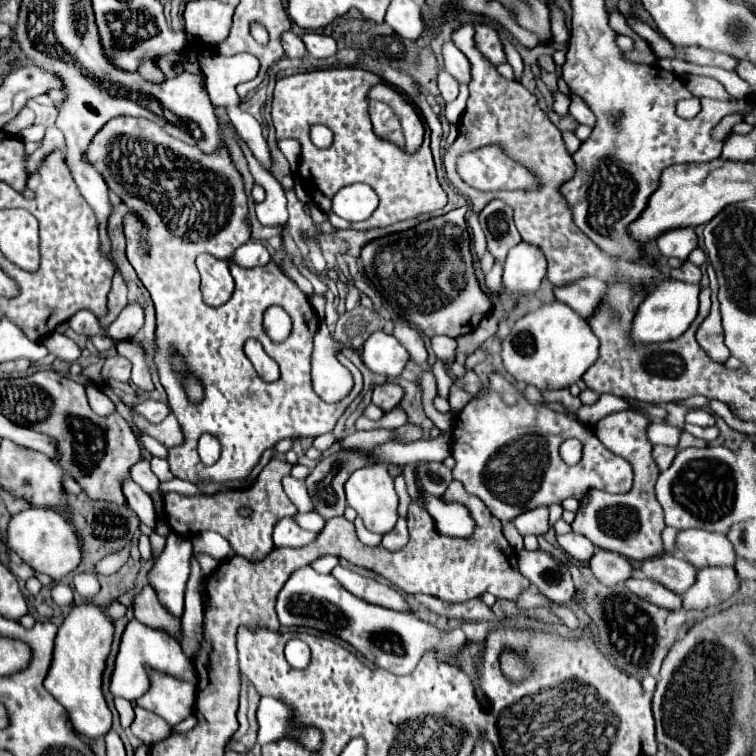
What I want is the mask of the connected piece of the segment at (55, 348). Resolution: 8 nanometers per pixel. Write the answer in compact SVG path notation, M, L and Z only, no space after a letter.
M60 332L48 334L48 336L42 340L42 344L48 348L50 354L54 354L54 356L60 358L60 360L76 362L76 360L80 358L80 348L76 346L76 342L70 340L70 338L66 338L66 336L60 334Z

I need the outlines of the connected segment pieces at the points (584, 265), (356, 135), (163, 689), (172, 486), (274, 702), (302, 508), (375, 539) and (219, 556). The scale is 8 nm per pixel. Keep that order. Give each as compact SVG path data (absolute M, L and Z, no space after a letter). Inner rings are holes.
M462 22L454 32L452 32L452 42L466 54L470 60L470 98L468 106L460 118L458 126L458 136L456 140L446 148L444 152L444 168L452 184L472 202L472 212L480 212L490 200L498 198L504 200L508 206L514 210L514 222L516 228L526 244L538 246L546 260L548 260L548 280L554 286L564 286L570 284L582 276L596 276L602 282L610 280L628 280L632 288L642 288L648 284L660 284L666 280L670 274L658 272L656 268L632 264L626 260L612 260L606 256L580 228L576 228L572 220L572 212L568 210L568 204L564 196L560 196L560 184L564 180L570 180L576 172L576 164L572 156L564 148L564 140L560 130L548 120L548 116L540 110L538 100L516 80L504 80L498 72L496 66L486 60L486 56L476 48L474 42L474 26L472 22ZM491 144L500 144L505 152L520 164L524 164L528 170L536 174L540 180L538 190L514 190L514 192L478 192L470 186L466 186L458 172L456 172L456 158L462 152L468 150L478 150ZM538 166L538 168L532 168Z
M328 68L282 78L277 80L274 88L271 117L276 138L298 140L302 144L302 156L306 156L306 160L312 162L310 166L312 170L318 170L318 184L304 184L304 188L312 194L316 206L320 206L320 210L324 212L330 212L334 194L342 186L356 182L372 186L372 190L380 198L378 208L366 222L350 224L330 214L330 224L334 228L354 228L354 230L384 228L446 206L446 192L442 190L436 178L428 132L418 154L402 152L394 144L388 144L386 140L380 140L374 134L368 114L368 90L372 84L378 82L380 78L376 78L376 74L362 68ZM312 124L323 124L334 132L334 142L330 148L318 150L310 142L309 133Z
M148 668L150 690L136 700L138 706L162 716L170 726L182 722L192 714L196 686L178 680L170 674Z
M176 477L171 481L160 483L160 491L162 494L167 492L178 492L187 496L201 493L195 484Z
M264 696L258 706L258 744L270 744L282 738L294 738L302 748L318 752L322 748L322 734L318 728L296 720L292 708L272 696Z
M286 476L286 478L282 480L282 484L284 484L284 490L286 490L288 498L296 504L298 512L312 512L312 510L314 510L314 508L312 508L312 500L310 500L310 496L308 496L308 488L306 488L304 482L298 482L298 480L294 480L292 476Z
M356 518L356 520L354 520L354 526L356 526L356 534L358 534L358 538L360 538L362 544L366 544L366 546L378 546L378 544L380 544L382 536L380 536L380 534L374 534L374 532L370 532L370 530L366 530L362 518Z
M200 532L200 534L192 540L192 544L194 544L194 552L196 552L196 554L204 552L204 554L216 558L216 560L224 560L226 556L232 554L232 546L230 546L228 540L222 538L218 532Z

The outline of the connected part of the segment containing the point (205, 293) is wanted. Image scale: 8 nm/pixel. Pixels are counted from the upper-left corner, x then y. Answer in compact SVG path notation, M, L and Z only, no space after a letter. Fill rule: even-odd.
M201 254L196 259L196 266L201 277L200 289L204 302L212 308L226 304L234 292L229 260L218 259L210 254Z

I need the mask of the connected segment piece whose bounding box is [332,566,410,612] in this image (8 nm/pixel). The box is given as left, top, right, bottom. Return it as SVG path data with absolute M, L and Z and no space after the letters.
M336 566L332 570L332 576L354 596L370 602L370 604L378 604L390 610L400 610L400 612L410 612L408 602L404 600L404 596L400 592L396 592L394 588L380 584L372 578L364 578L352 570L344 570L342 566Z

